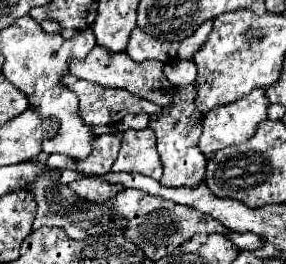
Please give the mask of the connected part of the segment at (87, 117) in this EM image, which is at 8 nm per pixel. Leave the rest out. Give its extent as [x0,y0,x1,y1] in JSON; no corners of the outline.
[63,74,135,126]

